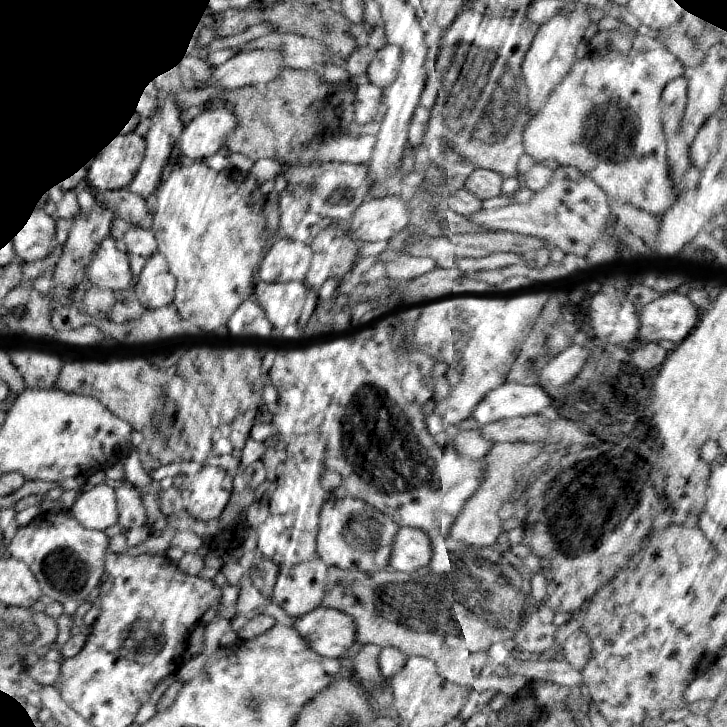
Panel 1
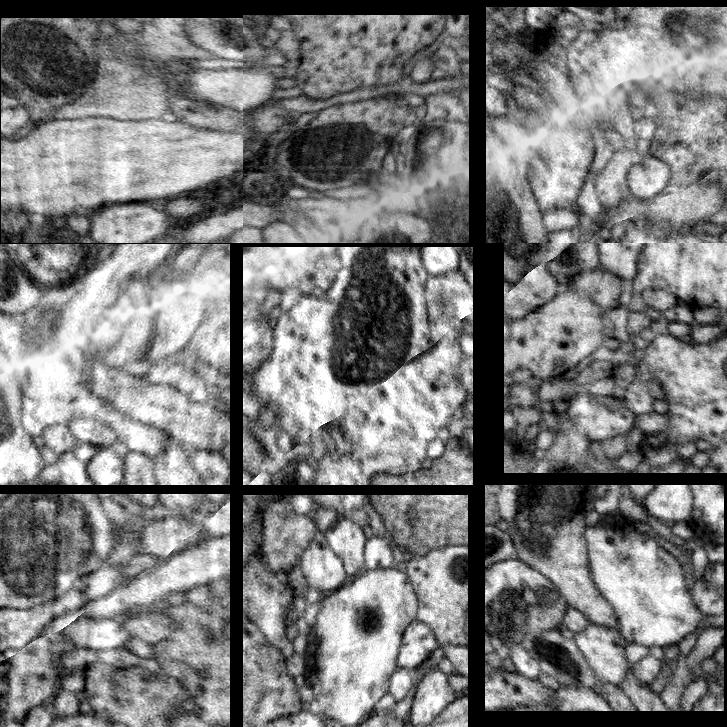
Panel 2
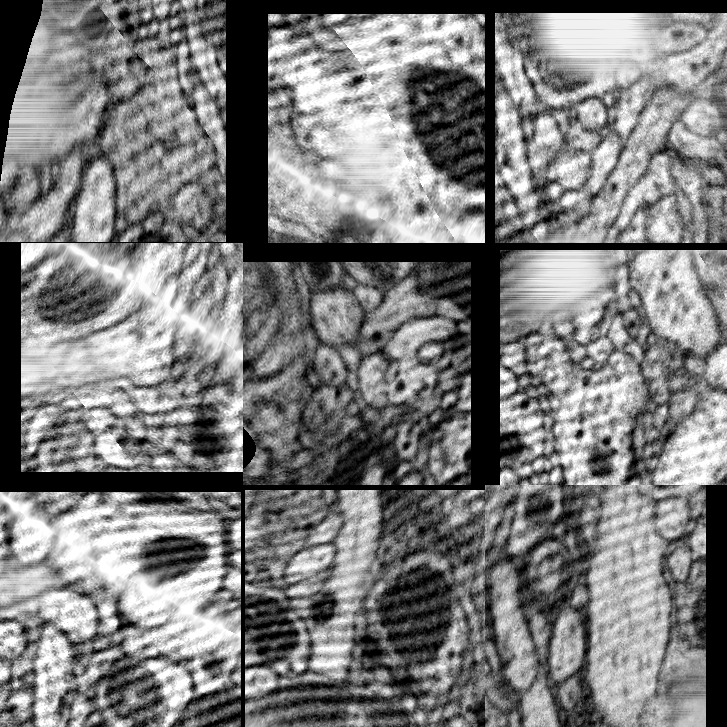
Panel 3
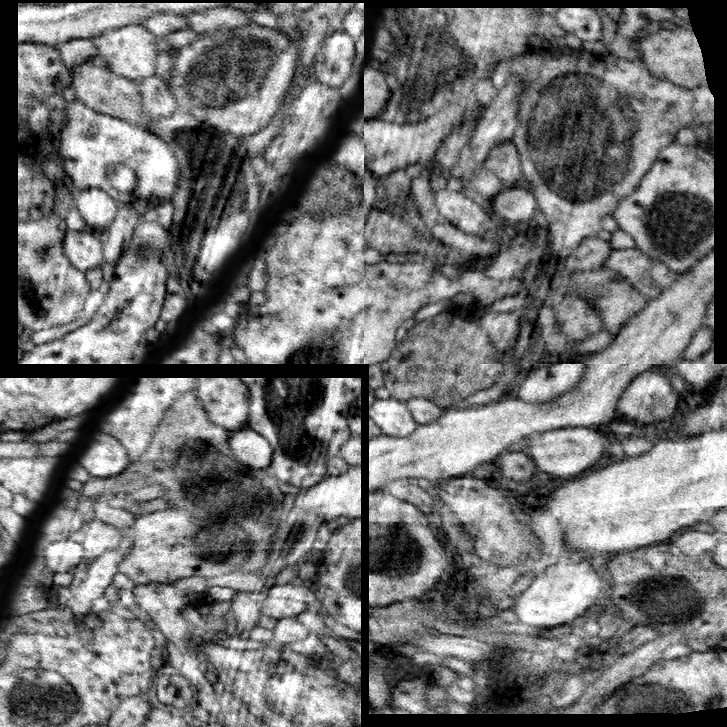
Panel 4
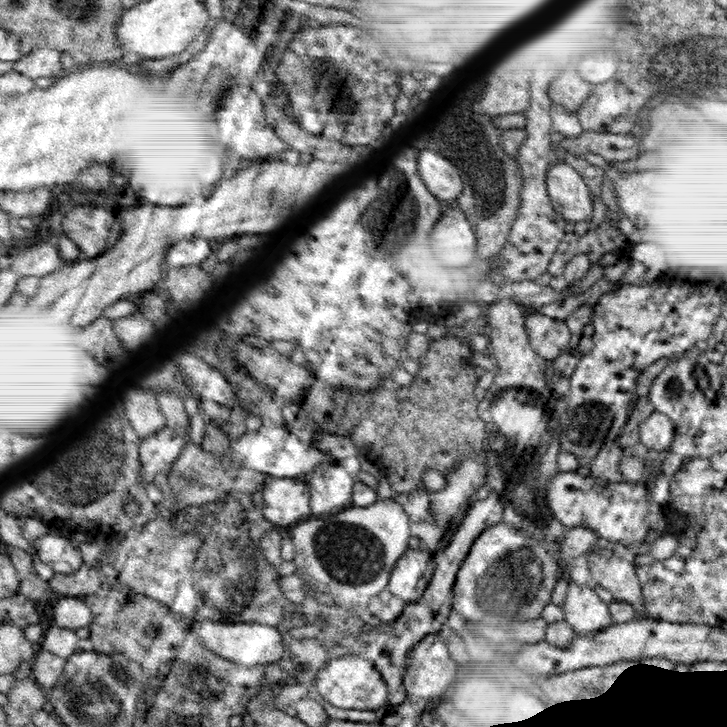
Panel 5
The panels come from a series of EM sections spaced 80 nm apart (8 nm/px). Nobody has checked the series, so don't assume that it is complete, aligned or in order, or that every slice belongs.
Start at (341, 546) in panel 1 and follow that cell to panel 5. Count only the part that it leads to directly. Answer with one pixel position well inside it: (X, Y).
(454, 243)

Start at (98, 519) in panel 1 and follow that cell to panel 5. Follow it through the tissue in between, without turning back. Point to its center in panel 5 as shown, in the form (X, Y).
(657, 432)

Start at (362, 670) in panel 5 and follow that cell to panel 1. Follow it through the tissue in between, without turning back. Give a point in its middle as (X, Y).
(117, 160)

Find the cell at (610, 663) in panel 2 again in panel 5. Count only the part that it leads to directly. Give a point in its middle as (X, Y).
(585, 612)

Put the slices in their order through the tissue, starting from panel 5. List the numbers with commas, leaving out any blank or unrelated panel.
5, 4, 3, 2, 1

